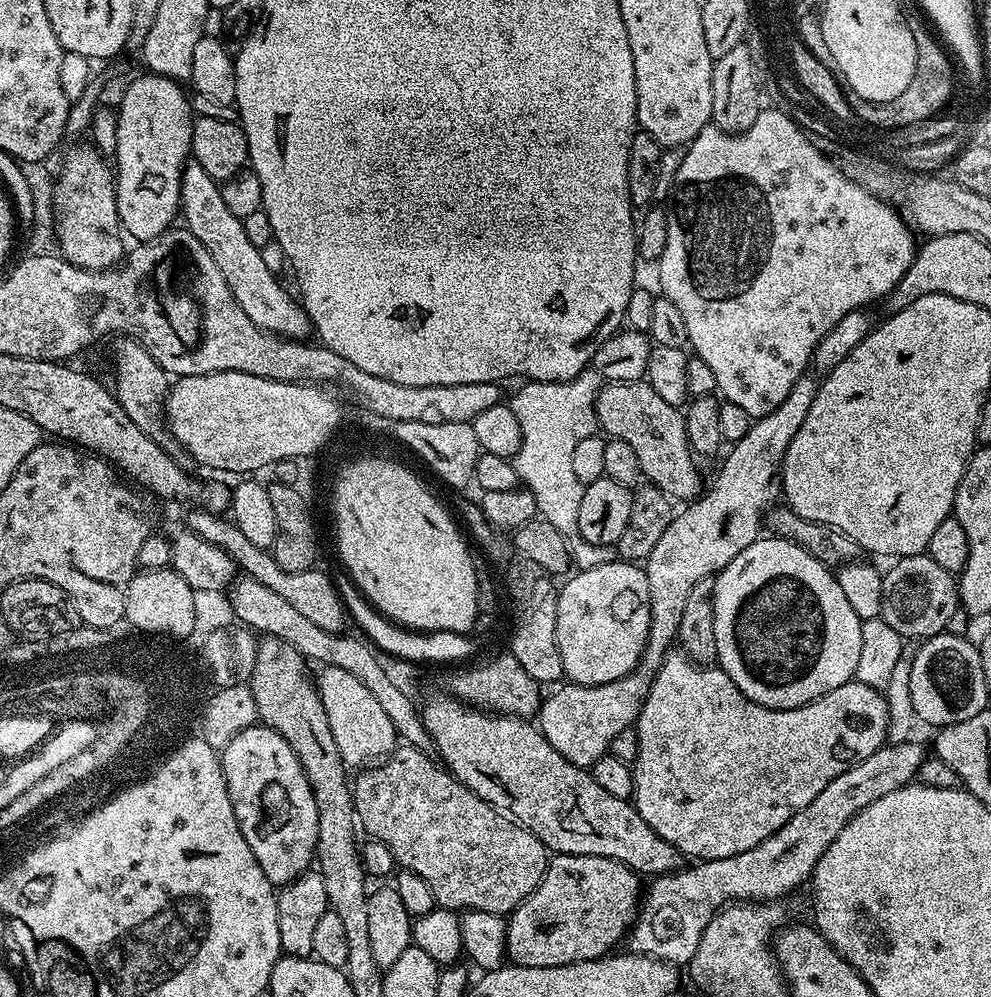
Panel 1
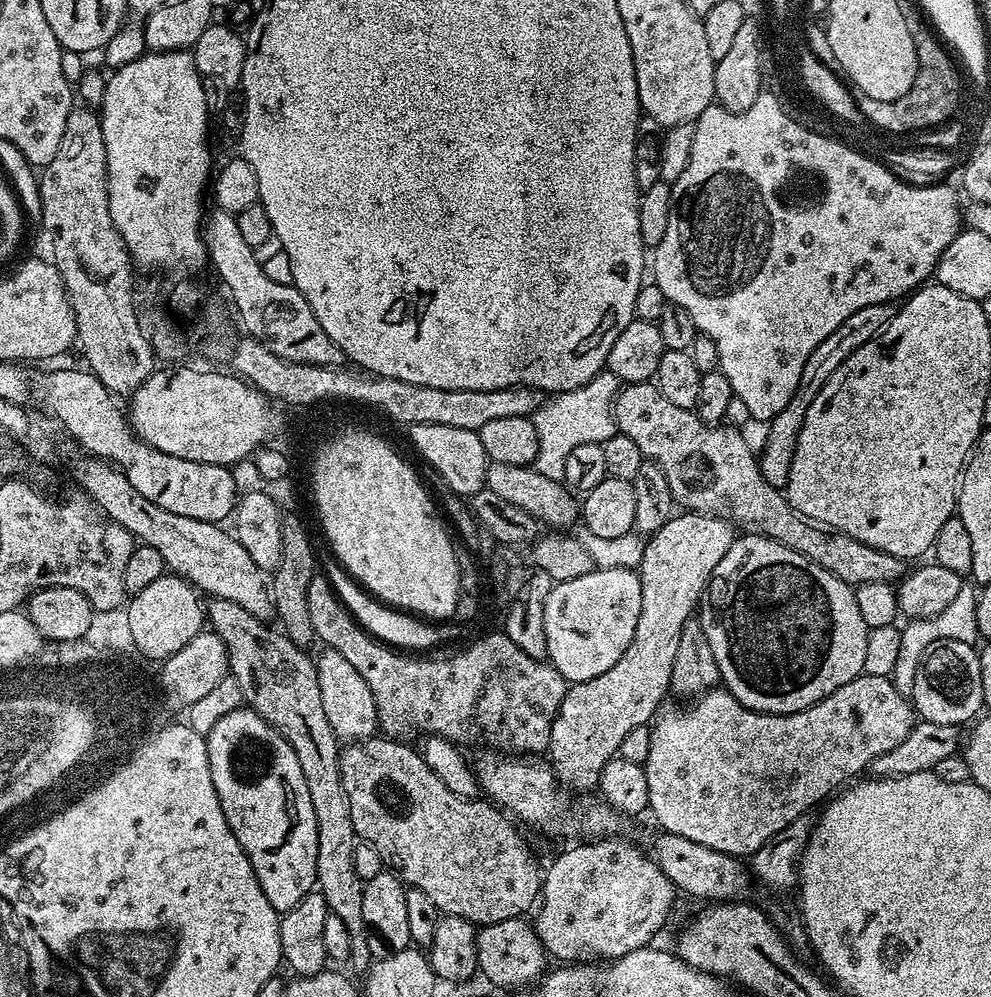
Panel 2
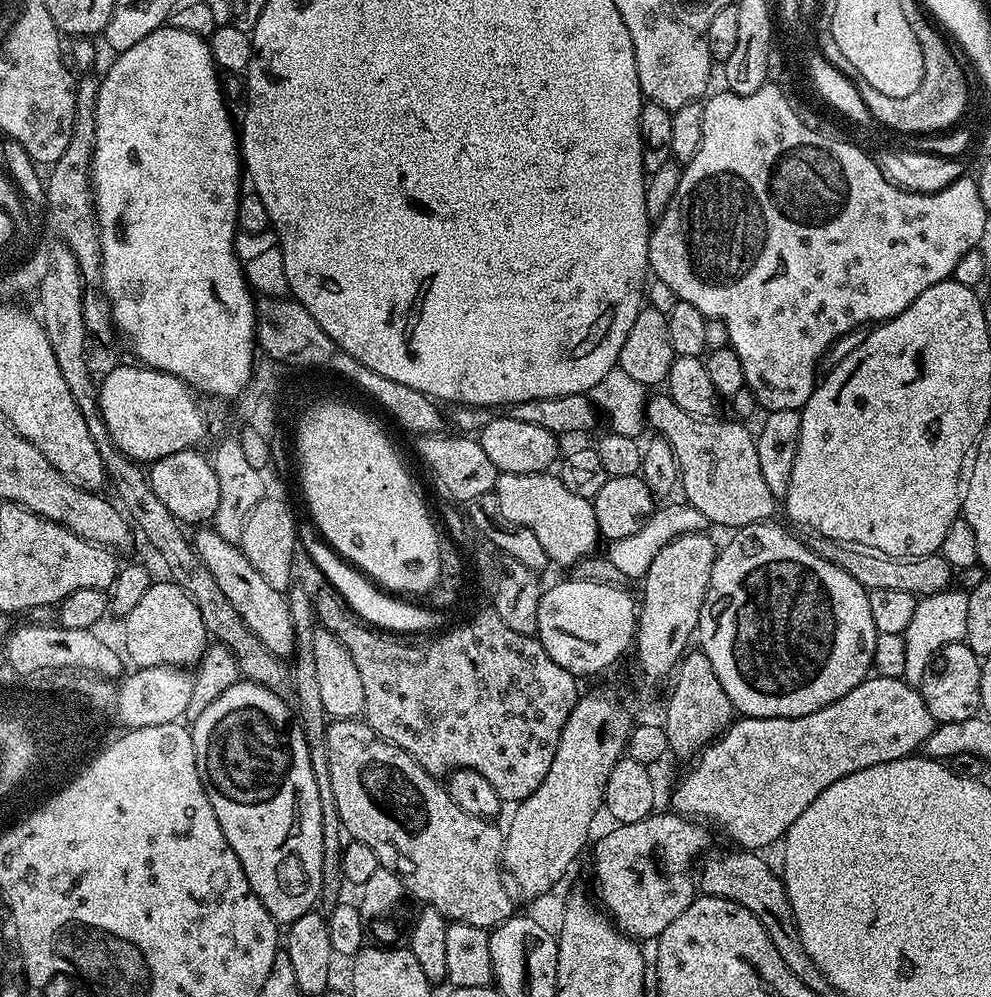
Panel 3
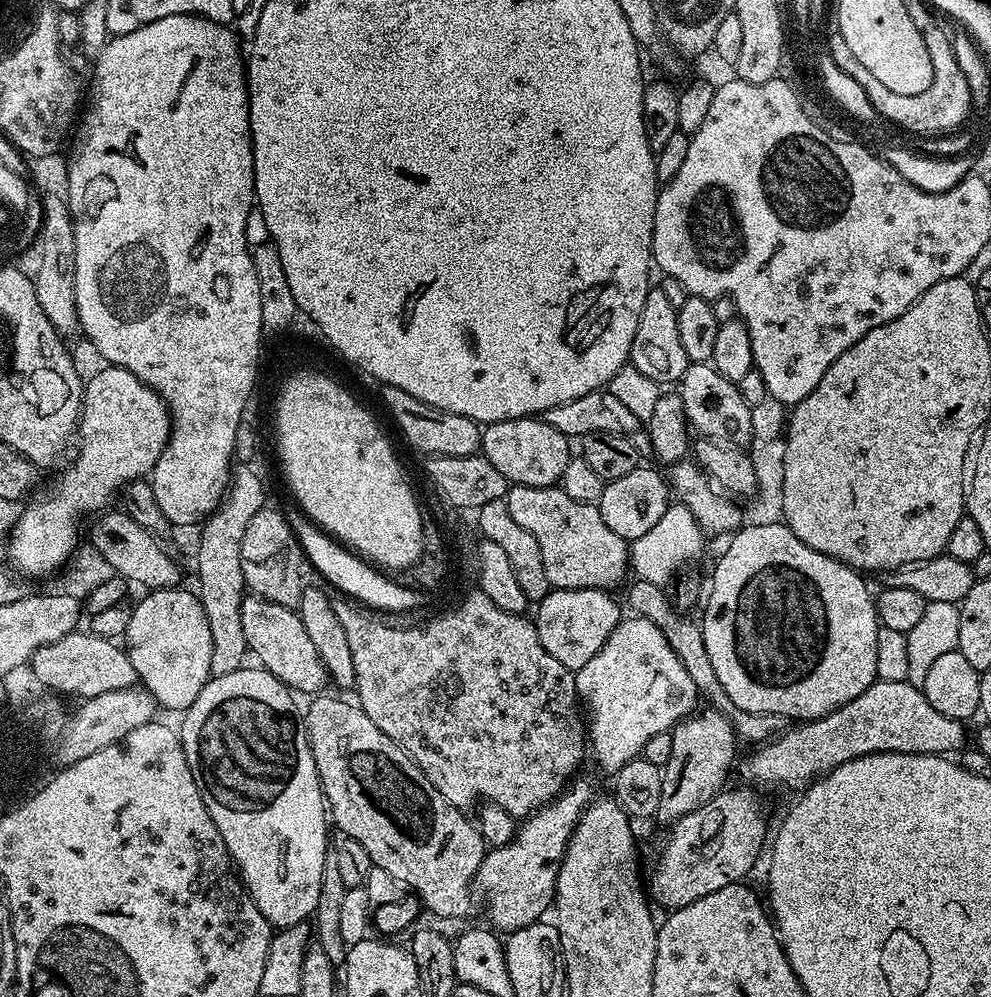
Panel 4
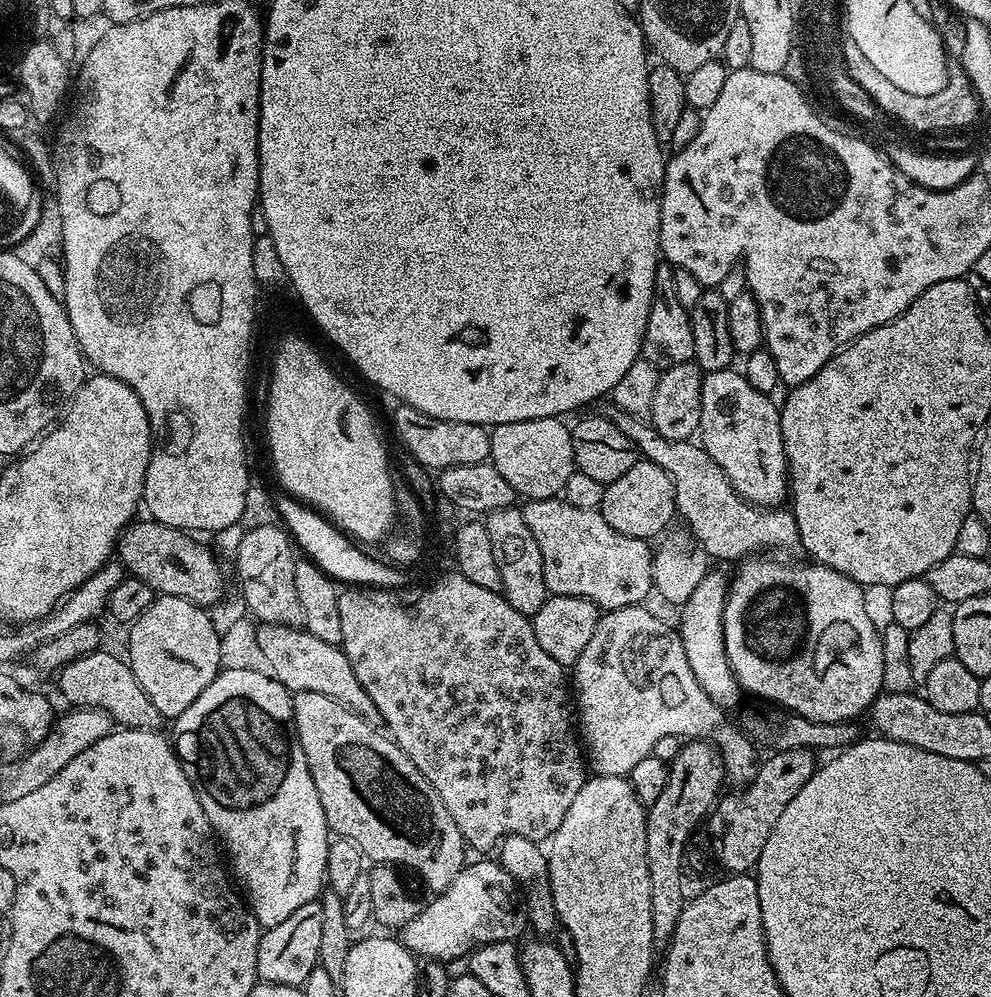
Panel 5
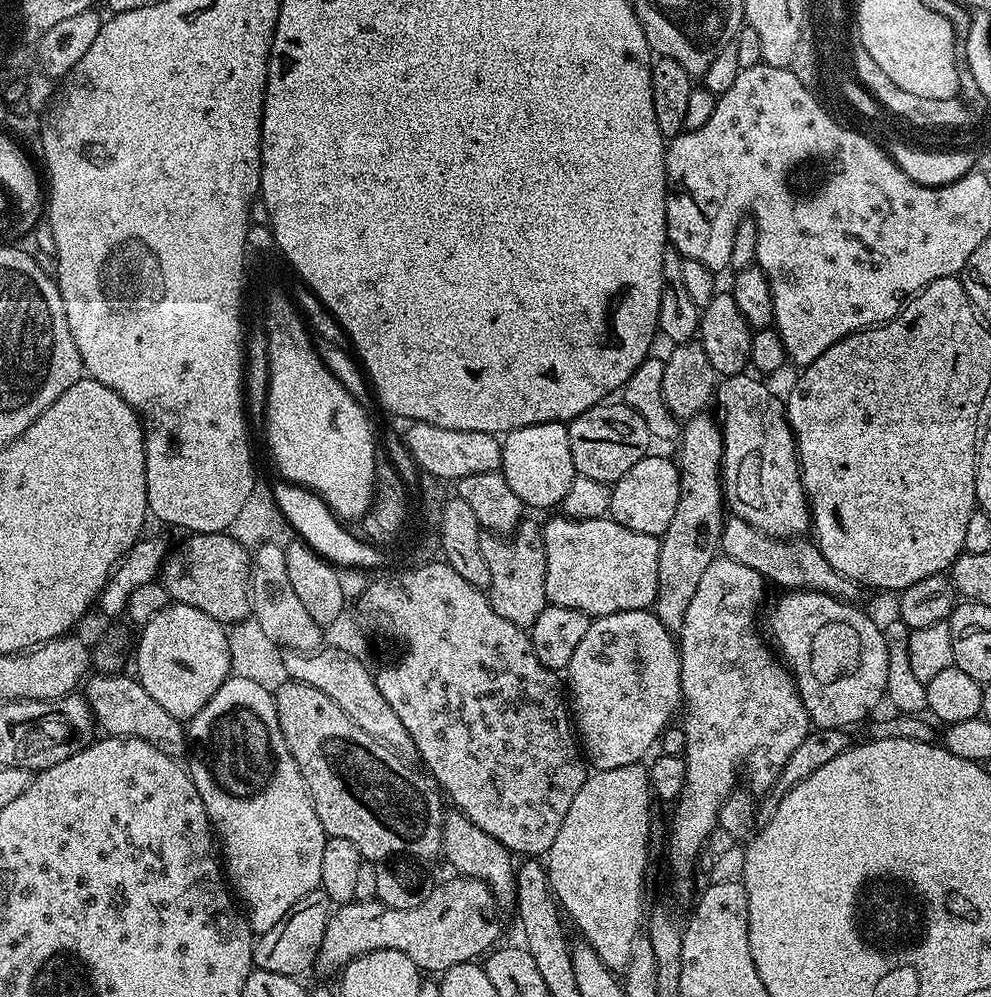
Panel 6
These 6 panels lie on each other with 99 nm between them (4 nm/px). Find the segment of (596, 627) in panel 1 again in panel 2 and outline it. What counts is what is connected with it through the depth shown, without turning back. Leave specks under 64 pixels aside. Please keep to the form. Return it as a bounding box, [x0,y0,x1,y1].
[544,567,642,685]

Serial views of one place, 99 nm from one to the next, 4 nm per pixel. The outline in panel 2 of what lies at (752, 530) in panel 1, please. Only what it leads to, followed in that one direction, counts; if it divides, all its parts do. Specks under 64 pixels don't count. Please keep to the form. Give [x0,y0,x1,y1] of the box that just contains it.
[546,510,738,794]

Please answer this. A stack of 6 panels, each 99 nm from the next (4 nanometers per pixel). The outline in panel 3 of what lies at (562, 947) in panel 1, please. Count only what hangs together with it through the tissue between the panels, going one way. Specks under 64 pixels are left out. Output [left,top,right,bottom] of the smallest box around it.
[591,810,709,942]

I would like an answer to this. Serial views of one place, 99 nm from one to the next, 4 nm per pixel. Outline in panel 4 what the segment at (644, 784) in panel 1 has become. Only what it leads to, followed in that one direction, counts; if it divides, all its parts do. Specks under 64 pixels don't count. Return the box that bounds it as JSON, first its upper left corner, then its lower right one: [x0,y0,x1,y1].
[744,679,966,790]

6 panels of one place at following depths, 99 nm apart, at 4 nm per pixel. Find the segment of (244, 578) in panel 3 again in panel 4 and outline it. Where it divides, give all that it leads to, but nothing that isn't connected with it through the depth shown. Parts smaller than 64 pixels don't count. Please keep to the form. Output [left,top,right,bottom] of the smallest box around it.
[242,594,328,693]

